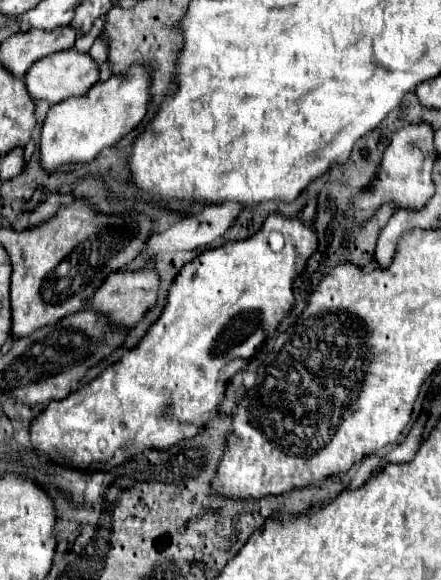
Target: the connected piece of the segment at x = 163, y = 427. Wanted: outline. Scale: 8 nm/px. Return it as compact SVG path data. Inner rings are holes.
M270 214L264 226L251 238L204 250L190 264L184 264L168 290L162 314L150 324L142 340L92 382L80 386L64 400L50 402L32 420L30 438L34 452L46 454L54 462L92 466L108 464L116 450L124 450L134 458L144 450L166 450L184 438L194 438L206 422L216 418L224 392L236 376L224 374L224 368L234 360L242 360L246 364L262 344L274 336L278 324L294 310L292 284L306 268L306 262L316 248L318 236L312 224L306 224L300 218ZM274 230L284 236L284 248L280 252L272 252L268 242L270 232Z

